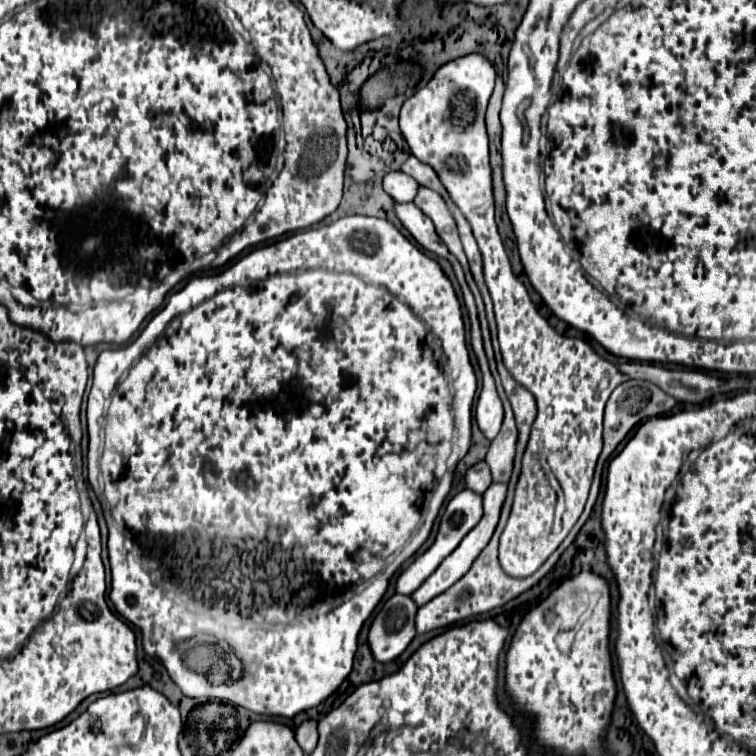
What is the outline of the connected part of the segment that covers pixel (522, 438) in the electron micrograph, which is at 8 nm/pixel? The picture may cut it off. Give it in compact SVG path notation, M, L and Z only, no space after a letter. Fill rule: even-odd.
M496 354L496 364L498 364L498 372L502 378L502 386L504 392L512 404L514 410L514 418L516 418L516 428L518 428L518 442L516 442L516 458L520 458L520 454L526 448L528 442L528 434L530 434L530 426L536 418L536 402L532 398L532 394L528 394L528 390L524 390L520 384L512 382L512 378L508 378L508 372L504 370L504 364L500 360L500 356Z

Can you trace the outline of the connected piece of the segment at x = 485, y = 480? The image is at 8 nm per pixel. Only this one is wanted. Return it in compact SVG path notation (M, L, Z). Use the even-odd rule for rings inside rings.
M484 462L474 464L472 468L468 468L468 472L464 476L464 482L466 482L468 490L474 490L476 494L484 494L484 490L492 484L488 466L484 466Z

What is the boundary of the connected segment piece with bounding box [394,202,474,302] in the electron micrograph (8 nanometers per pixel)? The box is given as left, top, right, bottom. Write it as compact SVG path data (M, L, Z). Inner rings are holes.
M396 202L394 204L394 214L398 216L398 220L402 222L402 226L414 236L414 240L428 252L436 254L436 256L442 256L442 258L448 258L452 268L454 268L454 274L456 274L456 280L462 288L462 296L464 296L464 302L474 302L472 298L472 292L468 290L466 286L466 280L464 280L464 274L462 274L462 268L460 264L456 262L456 258L448 252L448 248L444 246L444 242L440 242L440 236L436 234L434 226L432 226L432 220L426 218L424 212L420 212L412 202L410 204L400 204Z

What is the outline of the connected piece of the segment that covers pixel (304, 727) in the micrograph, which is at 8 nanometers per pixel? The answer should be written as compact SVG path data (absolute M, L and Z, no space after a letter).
M314 720L302 722L302 724L296 728L296 742L298 742L300 748L304 750L304 754L310 754L310 752L316 748L318 732L316 732L316 722L314 722Z

